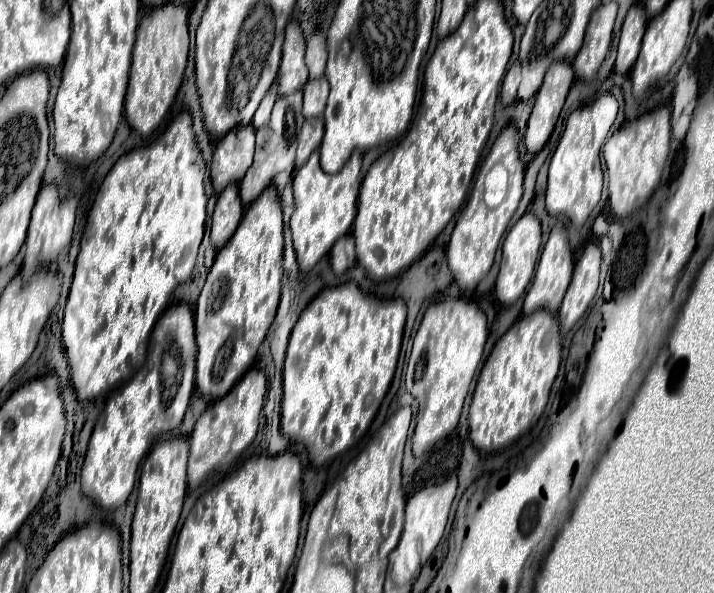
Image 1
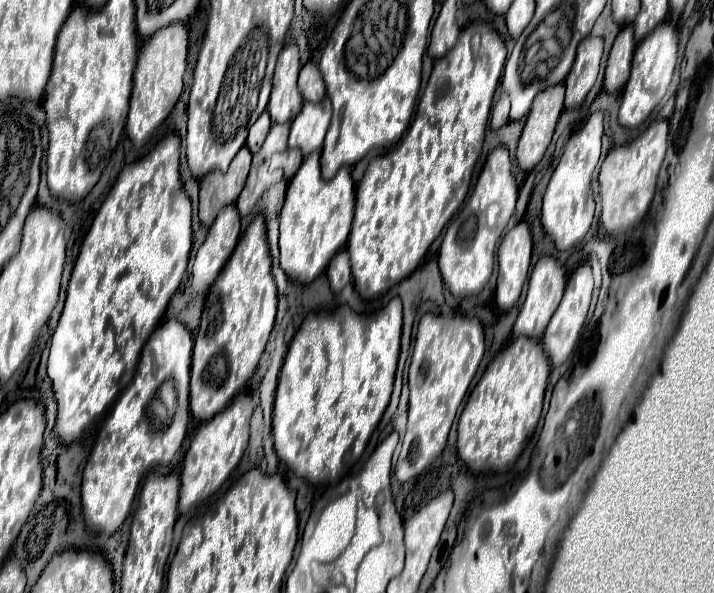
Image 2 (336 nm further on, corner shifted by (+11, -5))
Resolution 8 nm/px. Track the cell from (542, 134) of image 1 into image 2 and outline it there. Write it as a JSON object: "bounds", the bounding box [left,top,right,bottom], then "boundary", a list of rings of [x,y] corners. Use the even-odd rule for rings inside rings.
{"bounds":[516,84,564,172],"boundary":[[[564,84],[546,88],[532,102],[522,138],[518,142],[518,154],[516,154],[518,166],[522,170],[530,172],[542,160],[552,140],[558,116],[564,108],[562,102],[564,102]]]}

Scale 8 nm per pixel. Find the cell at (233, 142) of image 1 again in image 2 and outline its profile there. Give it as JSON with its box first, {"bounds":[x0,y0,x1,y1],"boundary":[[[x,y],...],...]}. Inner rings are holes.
{"bounds":[198,146,252,226],"boundary":[[[244,146],[234,156],[234,160],[226,172],[212,170],[210,174],[206,174],[202,178],[198,218],[204,226],[212,226],[218,212],[224,206],[236,202],[236,196],[240,196],[240,192],[244,188],[244,182],[246,182],[248,170],[250,170],[250,160],[252,160],[252,154]]]}

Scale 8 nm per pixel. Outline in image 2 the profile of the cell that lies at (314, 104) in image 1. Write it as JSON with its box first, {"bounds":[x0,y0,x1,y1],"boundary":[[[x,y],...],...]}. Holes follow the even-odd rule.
{"bounds":[290,98,332,156],"boundary":[[[324,98],[322,102],[304,102],[300,114],[294,118],[292,128],[290,128],[290,148],[300,148],[304,156],[310,152],[322,148],[324,134],[328,130],[332,116],[332,106],[330,100]]]}

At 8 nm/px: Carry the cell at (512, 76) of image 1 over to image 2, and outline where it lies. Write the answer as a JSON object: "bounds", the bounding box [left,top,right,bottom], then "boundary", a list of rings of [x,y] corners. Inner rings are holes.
{"bounds":[490,94,510,130],"boundary":[[[500,94],[498,102],[494,104],[492,114],[490,114],[490,128],[492,130],[498,130],[500,126],[504,126],[510,120],[508,118],[508,110],[510,110],[510,96],[508,94]]]}

